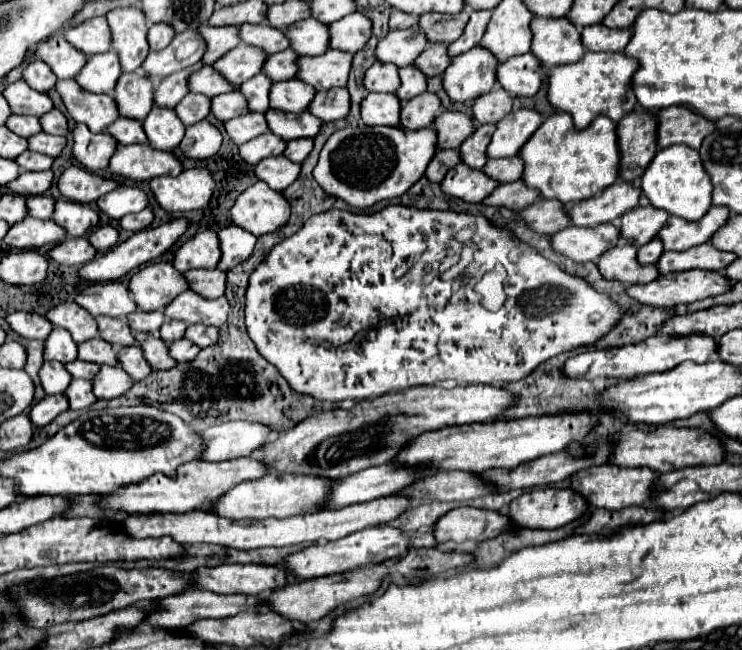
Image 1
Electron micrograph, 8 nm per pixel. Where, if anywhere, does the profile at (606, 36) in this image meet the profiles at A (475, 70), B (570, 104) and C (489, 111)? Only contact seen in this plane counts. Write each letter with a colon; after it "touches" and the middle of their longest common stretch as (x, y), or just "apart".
A: apart
B: touches (605, 51)
C: apart

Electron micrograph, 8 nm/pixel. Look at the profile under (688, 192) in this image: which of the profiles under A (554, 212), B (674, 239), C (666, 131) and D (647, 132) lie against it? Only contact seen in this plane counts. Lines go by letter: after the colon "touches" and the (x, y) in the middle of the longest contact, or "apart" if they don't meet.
A: apart
B: touches (691, 220)
C: touches (680, 144)
D: touches (649, 163)

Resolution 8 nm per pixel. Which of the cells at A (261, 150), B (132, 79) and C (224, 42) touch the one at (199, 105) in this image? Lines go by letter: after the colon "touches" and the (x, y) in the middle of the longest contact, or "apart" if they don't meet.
A: apart
B: apart
C: apart

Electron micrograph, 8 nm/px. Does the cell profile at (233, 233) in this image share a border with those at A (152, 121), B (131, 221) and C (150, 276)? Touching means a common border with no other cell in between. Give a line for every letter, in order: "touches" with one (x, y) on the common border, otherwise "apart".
A: apart
B: apart
C: apart

